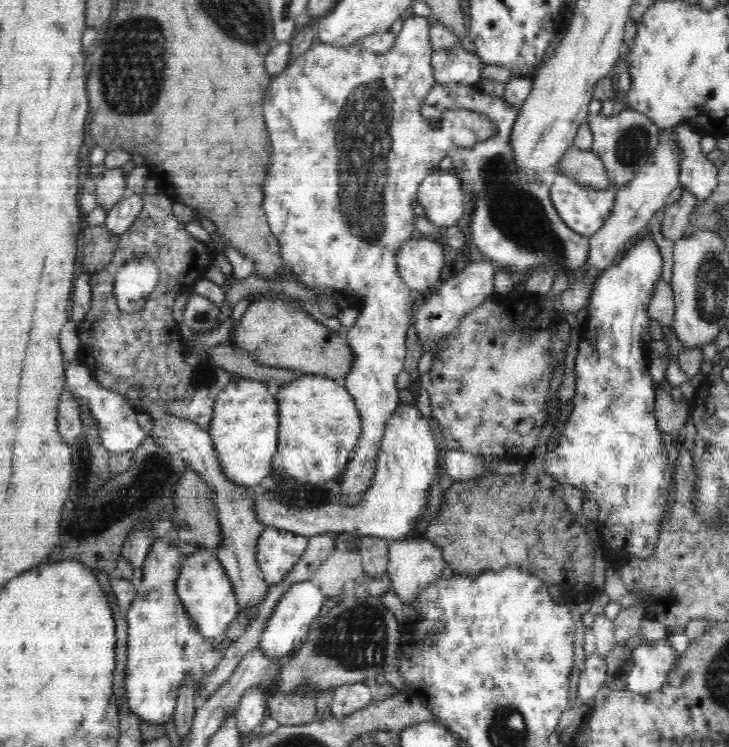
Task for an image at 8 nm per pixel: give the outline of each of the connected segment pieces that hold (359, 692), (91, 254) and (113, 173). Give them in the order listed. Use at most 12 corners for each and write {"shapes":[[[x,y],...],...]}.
{"shapes":[[[369,686],[336,688],[328,705],[343,719],[370,704]],[[81,231],[82,269],[92,276],[113,259],[119,236]],[[124,167],[96,180],[97,206],[107,213],[126,196]]]}

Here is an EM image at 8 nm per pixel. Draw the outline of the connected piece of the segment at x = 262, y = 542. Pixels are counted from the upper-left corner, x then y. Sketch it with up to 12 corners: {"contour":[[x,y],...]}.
{"contour":[[265,525],[257,563],[268,586],[300,560],[308,536]]}

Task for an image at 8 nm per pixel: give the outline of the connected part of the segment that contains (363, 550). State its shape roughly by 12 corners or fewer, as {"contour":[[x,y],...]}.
{"contour":[[359,538],[363,572],[382,578],[387,572],[390,542]]}

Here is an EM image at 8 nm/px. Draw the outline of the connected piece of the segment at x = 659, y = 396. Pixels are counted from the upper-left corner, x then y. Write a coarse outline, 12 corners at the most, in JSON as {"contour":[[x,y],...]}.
{"contour":[[655,383],[658,430],[680,431],[690,420],[688,401],[675,402]]}

